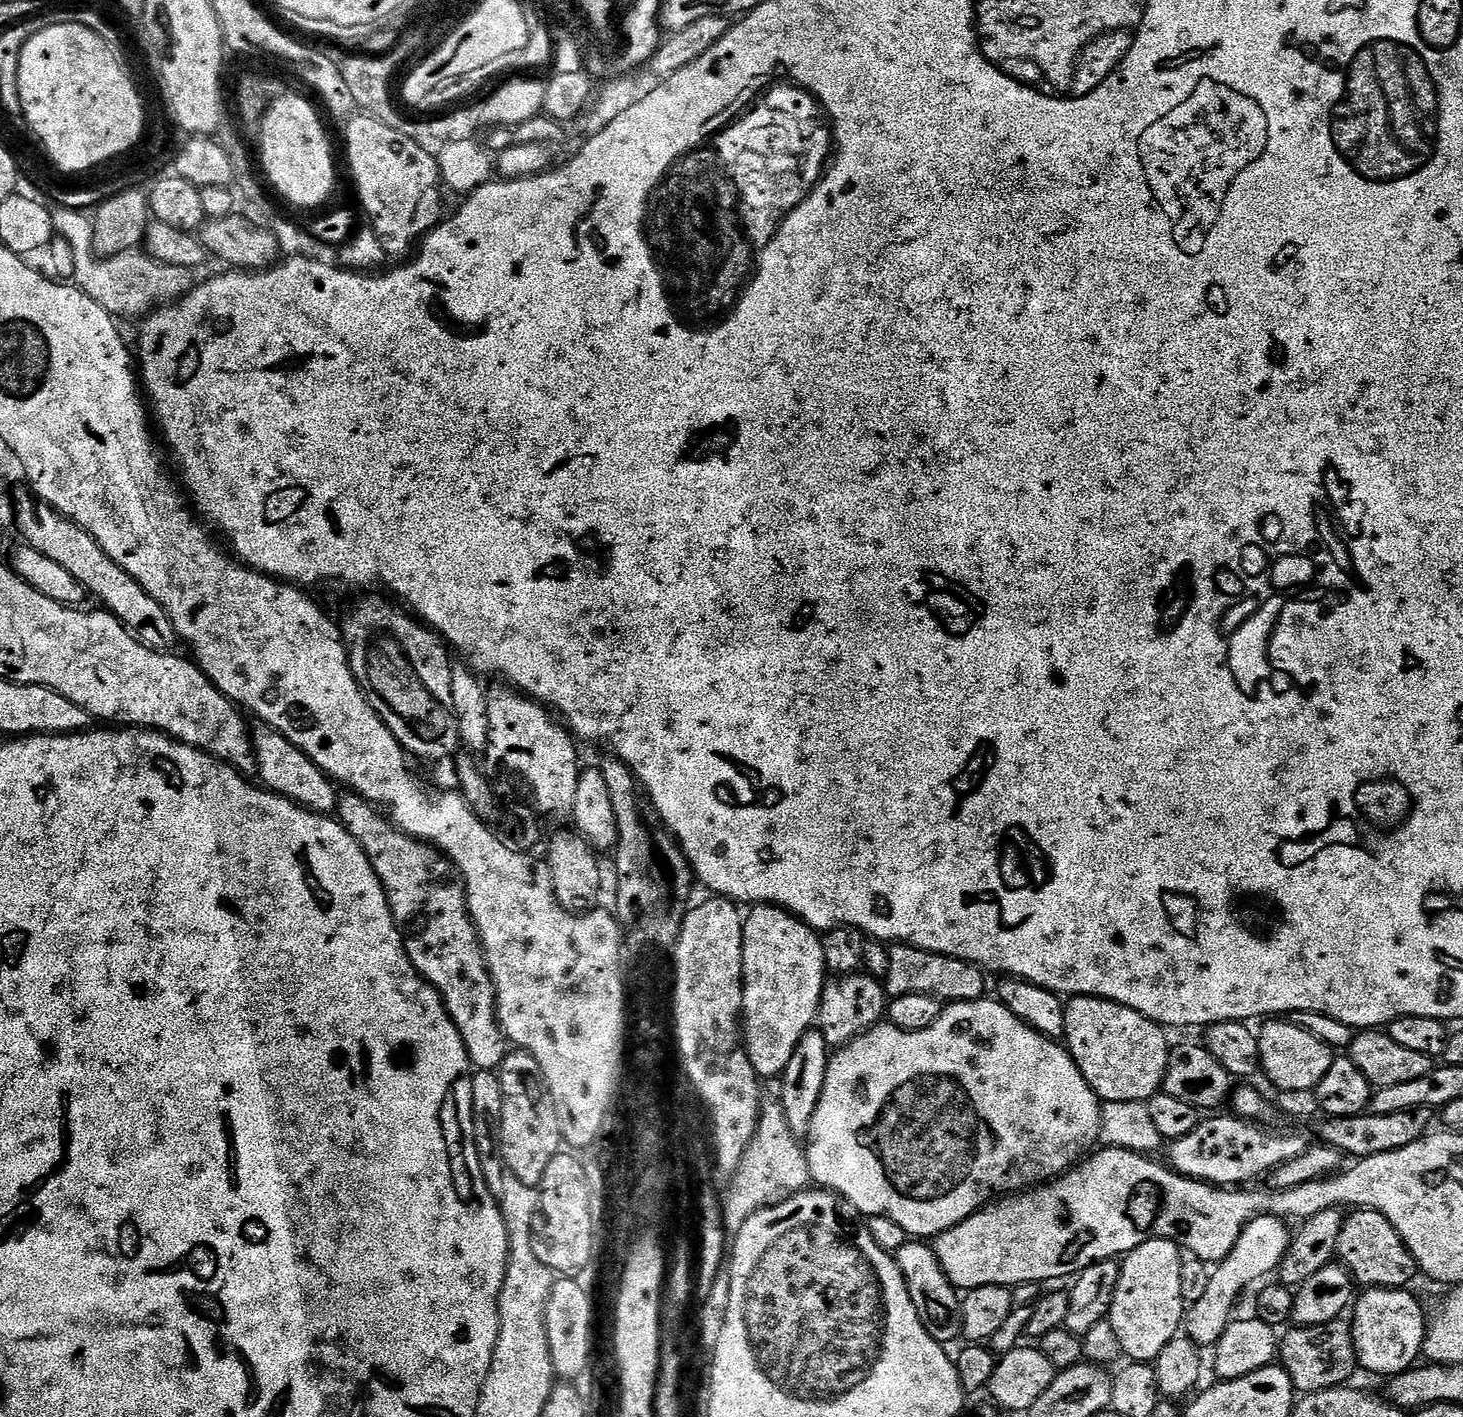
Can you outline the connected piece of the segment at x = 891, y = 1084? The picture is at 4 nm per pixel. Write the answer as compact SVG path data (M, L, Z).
M985 998L982 1000L971 1000L970 1002L952 1002L945 1007L943 1014L938 1018L938 1022L934 1022L934 1026L926 1026L926 1030L914 1030L911 1032L910 1030L902 1030L890 1022L881 1022L868 1029L868 1031L863 1032L858 1038L854 1038L851 1042L845 1044L844 1047L837 1048L831 1053L828 1061L828 1069L826 1070L825 1085L822 1086L821 1100L818 1102L817 1109L814 1112L814 1118L810 1122L810 1130L806 1137L806 1151L809 1160L810 1174L812 1175L813 1181L815 1181L819 1187L825 1190L831 1190L835 1192L837 1196L842 1196L845 1200L849 1200L865 1217L884 1216L887 1220L892 1220L898 1226L902 1226L902 1230L907 1232L909 1237L912 1238L935 1238L943 1234L946 1230L958 1226L958 1222L970 1218L977 1210L983 1208L985 1204L990 1204L997 1198L1022 1192L1033 1186L1039 1186L1047 1181L1055 1180L1057 1176L1063 1176L1081 1157L1091 1153L1093 1149L1097 1147L1100 1139L1101 1107L1102 1101L1100 1097L1096 1095L1096 1092L1086 1082L1086 1078L1078 1070L1078 1066L1072 1060L1072 1055L1063 1043L1046 1038L1038 1030L1034 1030L1029 1024L1022 1022L1022 1018L1015 1016L1005 1004L1000 1003L999 999L992 998L991 1000L991 998Z

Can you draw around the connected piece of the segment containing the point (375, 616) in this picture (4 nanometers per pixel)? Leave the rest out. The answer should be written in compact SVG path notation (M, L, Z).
M364 594L360 601L355 601L353 605L356 610L356 618L350 624L342 624L342 635L344 647L348 649L348 660L352 663L352 673L356 676L356 681L360 684L366 678L366 642L372 630L376 628L392 628L410 656L414 658L414 664L420 672L420 676L426 680L428 688L446 704L453 704L450 699L450 678L454 660L448 657L450 653L449 645L439 632L429 628L423 620L417 618L407 607L401 606L395 599L384 596L372 596L376 594Z

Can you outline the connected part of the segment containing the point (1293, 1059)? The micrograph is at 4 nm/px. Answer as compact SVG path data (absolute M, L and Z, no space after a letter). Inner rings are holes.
M1272 1018L1267 1021L1268 1024L1264 1029L1259 1029L1260 1037L1260 1066L1263 1075L1268 1075L1268 1080L1273 1084L1276 1090L1314 1090L1318 1086L1318 1082L1322 1082L1322 1078L1326 1075L1326 1070L1330 1070L1334 1059L1334 1049L1326 1042L1322 1042L1318 1038L1314 1038L1314 1034L1310 1034L1306 1030L1302 1030L1298 1026L1292 1024L1288 1018Z

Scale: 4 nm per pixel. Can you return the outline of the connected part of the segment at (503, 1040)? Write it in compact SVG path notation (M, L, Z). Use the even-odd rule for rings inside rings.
M355 794L344 795L338 800L338 819L345 830L356 839L358 846L362 846L370 866L374 866L384 887L396 928L404 938L404 949L410 962L416 967L417 974L425 982L435 986L443 998L454 1026L458 1026L458 1032L462 1034L469 1065L481 1072L499 1069L500 1063L509 1054L510 1041L504 1035L504 1029L500 1027L500 1020L496 1016L496 987L488 972L488 963L484 961L484 947L480 945L480 935L476 933L472 915L468 912L468 889L465 888L456 865L437 848L401 832L387 815L382 814L381 809L369 800L363 800Z

